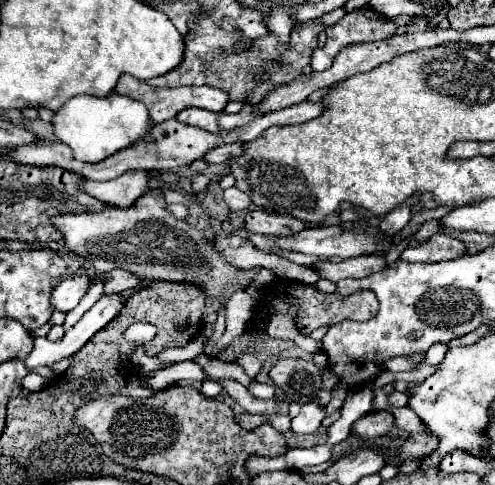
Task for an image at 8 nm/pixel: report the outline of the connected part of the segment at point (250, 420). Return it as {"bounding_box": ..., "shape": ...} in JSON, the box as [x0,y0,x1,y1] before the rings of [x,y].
{"bounding_box":[234,412,268,432],"shape":[[[248,412],[234,416],[234,422],[238,422],[238,424],[240,424],[244,430],[248,430],[248,432],[256,430],[256,428],[258,428],[258,426],[262,426],[262,424],[268,424],[268,420],[265,415],[248,414]]]}

